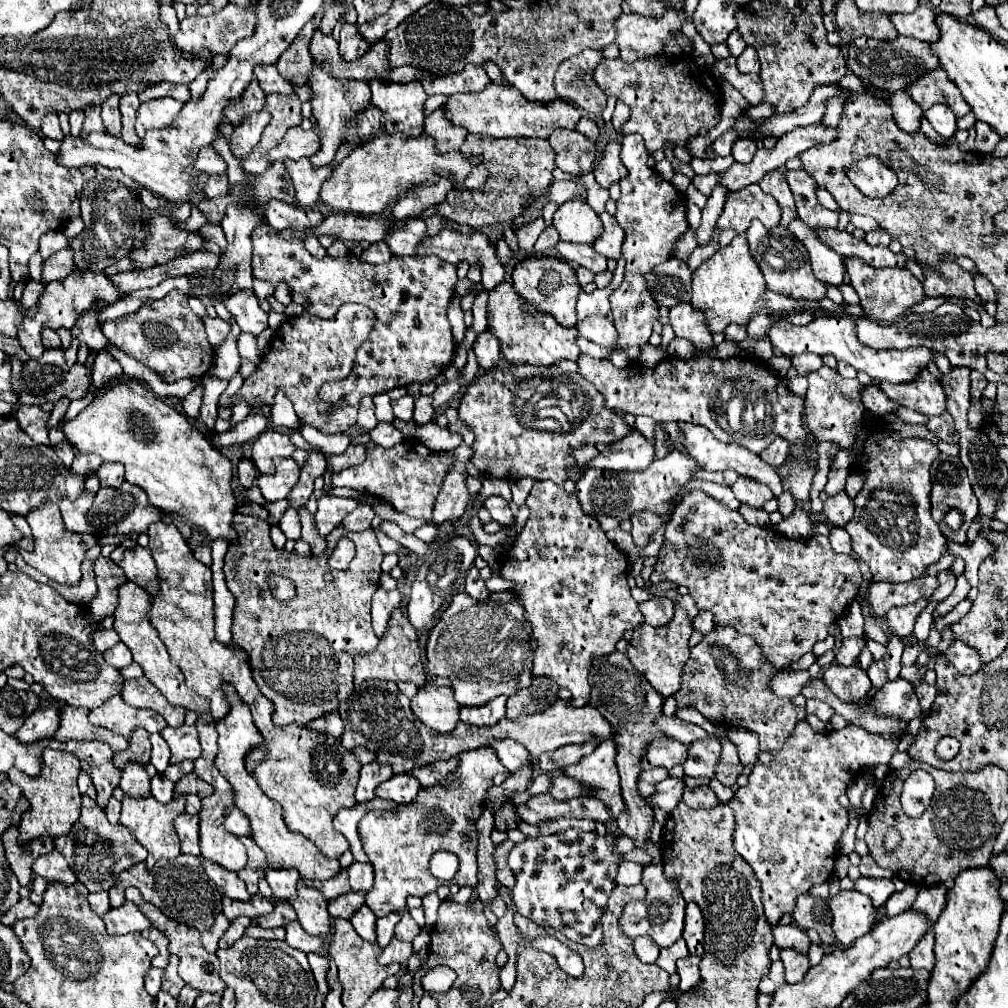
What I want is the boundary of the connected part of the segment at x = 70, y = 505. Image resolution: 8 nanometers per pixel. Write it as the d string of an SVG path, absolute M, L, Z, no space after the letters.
M84 491L76 501L66 501L66 499L60 501L60 513L67 531L92 535L99 533L98 528L88 525L86 521L86 513L92 507L92 501L94 501L94 493L88 491Z

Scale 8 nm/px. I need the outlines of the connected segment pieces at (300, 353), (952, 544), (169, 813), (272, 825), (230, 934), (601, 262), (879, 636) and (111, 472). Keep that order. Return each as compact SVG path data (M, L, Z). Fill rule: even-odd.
M346 303L338 309L336 317L332 319L320 319L306 311L298 317L288 317L274 331L270 347L262 355L262 361L258 363L256 371L244 381L242 389L230 397L230 407L234 407L240 401L246 401L248 405L254 405L256 401L272 405L274 395L278 391L284 391L284 395L292 401L294 411L302 423L312 425L326 435L346 433L356 423L358 409L330 409L326 415L320 415L318 393L320 385L348 377L356 359L356 349L366 341L372 325L374 313L358 303Z
M978 535L974 539L974 543L964 543L964 545L948 539L948 555L954 555L954 557L962 557L964 559L964 565L966 565L964 577L968 579L971 587L978 585L978 567L992 553L990 547L992 545L982 535Z
M124 795L120 823L124 827L128 827L130 831L134 831L136 839L146 847L146 851L148 851L146 867L148 869L152 869L154 863L160 857L178 857L180 855L180 841L178 841L178 835L174 833L172 821L174 821L176 815L180 815L184 811L184 805L186 805L186 797L172 799L170 803L160 803L152 795L148 795L148 797L128 797L128 795Z
M224 683L222 691L226 693L226 699L230 703L230 711L228 711L226 717L222 717L222 719L216 721L216 729L218 729L220 737L218 737L218 755L214 759L214 765L224 775L224 779L232 785L232 789L234 789L234 805L248 817L250 829L252 829L252 839L266 853L268 867L270 869L288 869L288 867L294 867L300 873L302 879L320 879L320 881L324 881L324 879L336 877L342 871L338 859L326 859L316 849L314 843L310 843L302 835L294 835L286 827L286 823L282 819L280 805L276 801L268 799L262 793L262 789L258 787L258 783L246 771L246 767L244 767L246 751L252 749L252 747L256 747L256 745L262 745L264 737L256 729L256 725L252 721L252 715L250 715L250 709L238 697L236 689L232 689L230 683Z
M238 917L236 921L232 921L232 923L230 923L228 931L220 937L218 945L220 945L220 947L234 945L234 941L238 941L238 939L242 937L242 933L244 933L244 929L246 929L248 925L250 925L250 919L248 919L248 917Z
M558 241L556 245L560 257L572 265L580 265L590 269L592 273L600 273L606 269L606 257L600 257L600 253L594 251L592 245L580 245L580 243L564 243Z
M858 595L858 599L860 599L860 603L862 603L862 613L864 613L864 619L866 619L866 627L864 627L866 637L870 637L870 639L874 639L874 641L878 641L878 643L882 643L882 645L886 645L886 643L888 643L888 637L886 637L886 631L882 629L882 623L872 617L870 607L868 607L868 603L864 601L864 595Z
M102 463L96 471L100 487L120 487L124 481L124 467L120 463Z

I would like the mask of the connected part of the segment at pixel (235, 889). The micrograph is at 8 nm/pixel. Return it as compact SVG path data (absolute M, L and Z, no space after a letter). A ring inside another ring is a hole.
M206 859L202 861L202 865L204 865L206 875L214 881L214 885L220 889L222 895L226 895L226 897L230 897L234 901L250 901L252 899L252 895L248 893L244 881L236 873L226 871L220 865L216 865L212 861L206 861Z

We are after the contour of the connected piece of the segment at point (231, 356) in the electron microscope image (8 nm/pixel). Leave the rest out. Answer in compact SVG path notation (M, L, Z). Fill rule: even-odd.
M232 319L232 331L228 339L218 347L210 375L218 379L230 379L240 369L240 353L236 353L236 339L240 335L240 327Z

